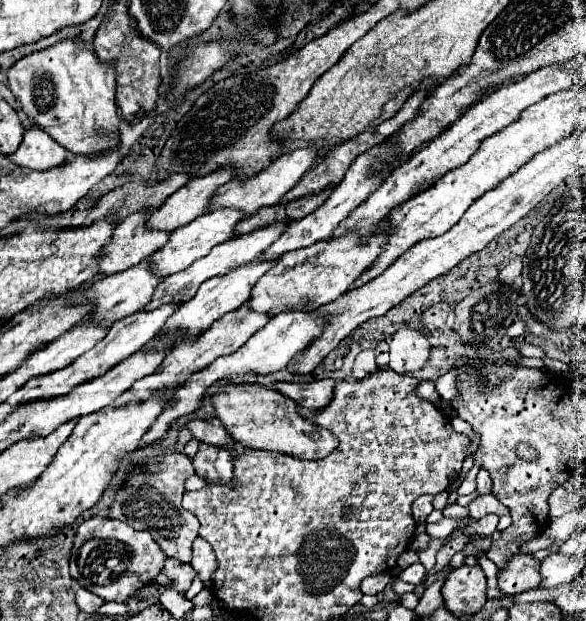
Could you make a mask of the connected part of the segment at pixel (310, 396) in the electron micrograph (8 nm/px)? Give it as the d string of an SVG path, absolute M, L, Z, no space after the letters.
M323 379L323 381L311 381L311 383L275 383L275 387L283 395L293 399L297 405L309 411L319 411L327 407L327 403L331 403L335 379Z

